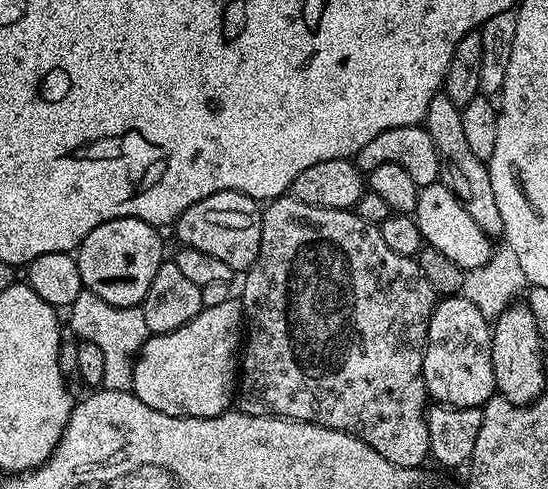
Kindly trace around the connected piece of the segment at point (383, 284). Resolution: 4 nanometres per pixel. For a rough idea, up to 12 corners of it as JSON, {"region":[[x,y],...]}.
{"region":[[194,202],[238,408],[429,459],[432,289],[355,211]]}

